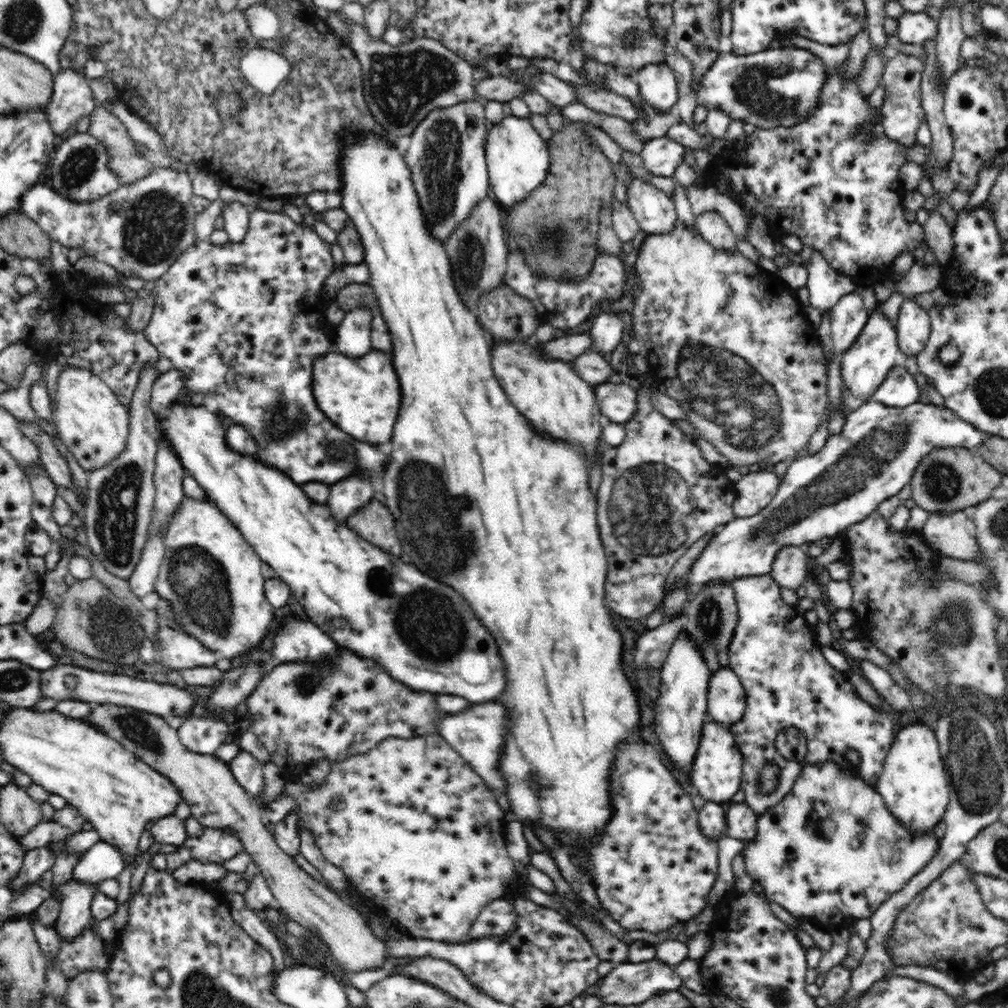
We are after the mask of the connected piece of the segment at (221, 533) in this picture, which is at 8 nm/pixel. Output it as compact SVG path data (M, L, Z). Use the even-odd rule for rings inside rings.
M184 497L169 522L155 591L170 601L179 628L196 637L207 649L216 652L219 658L233 660L257 647L268 634L274 620L274 608L265 597L265 579L260 571L262 560L257 552L246 542L233 522L210 500Z

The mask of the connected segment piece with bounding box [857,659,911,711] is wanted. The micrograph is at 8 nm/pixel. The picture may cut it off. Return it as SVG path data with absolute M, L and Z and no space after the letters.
M857 659L857 661L863 676L868 678L869 683L875 688L882 700L888 701L893 708L899 711L911 709L910 696L892 679L892 675L870 659Z

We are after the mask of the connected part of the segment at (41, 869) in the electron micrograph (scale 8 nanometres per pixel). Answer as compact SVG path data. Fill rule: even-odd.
M48 845L34 848L25 853L21 872L9 883L9 888L15 892L22 892L30 884L38 884L38 880L52 868L57 853Z

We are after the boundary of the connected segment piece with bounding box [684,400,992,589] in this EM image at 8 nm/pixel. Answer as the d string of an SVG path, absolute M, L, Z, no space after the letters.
M873 400L867 401L863 406L860 406L855 412L848 414L844 427L840 434L832 434L828 437L826 444L820 449L820 452L812 454L812 456L798 456L791 461L787 461L788 469L786 469L785 475L781 480L780 486L774 495L774 498L770 501L768 506L761 508L754 516L751 517L735 517L734 520L728 522L728 524L721 526L716 530L716 533L710 538L708 544L702 548L700 556L692 564L689 572L685 576L684 581L688 585L688 589L694 584L704 586L710 581L718 581L724 584L731 584L731 582L741 576L760 576L768 574L772 570L774 557L778 550L786 545L805 546L811 543L824 544L830 538L840 538L846 534L846 530L852 526L852 524L858 524L862 522L863 518L866 518L871 512L877 510L877 506L883 503L887 498L896 495L906 484L910 482L914 470L918 468L918 464L922 462L922 458L926 458L928 453L936 447L962 447L971 450L976 450L982 442L986 442L989 436L986 432L982 433L982 430L971 426L968 422L962 421L952 410L948 410L945 407L938 407L932 404L922 404L920 402L910 404L905 408L888 407L882 405L880 402Z

